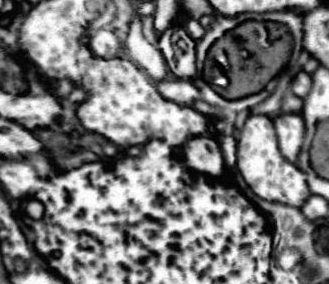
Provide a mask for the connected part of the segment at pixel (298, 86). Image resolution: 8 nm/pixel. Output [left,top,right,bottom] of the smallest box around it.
[291,71,311,97]

